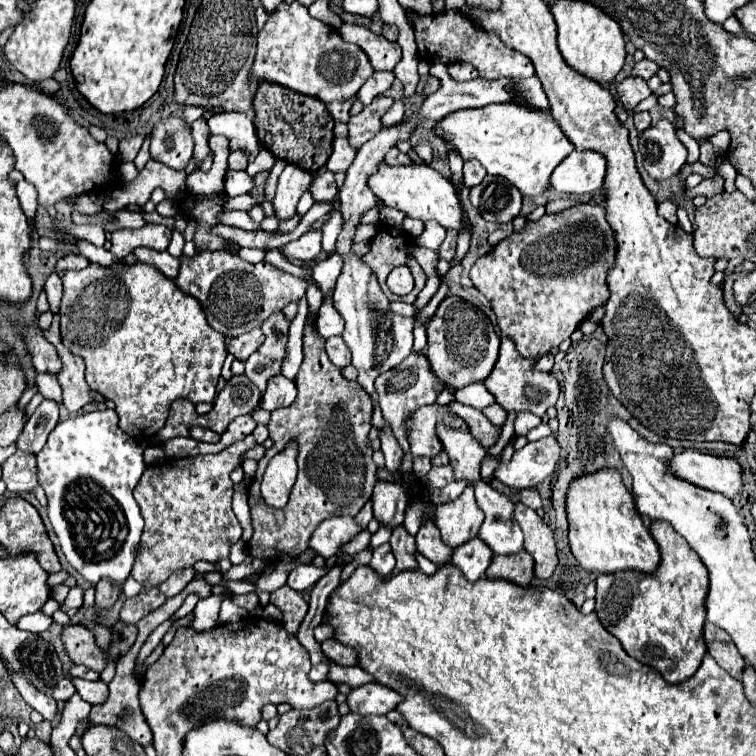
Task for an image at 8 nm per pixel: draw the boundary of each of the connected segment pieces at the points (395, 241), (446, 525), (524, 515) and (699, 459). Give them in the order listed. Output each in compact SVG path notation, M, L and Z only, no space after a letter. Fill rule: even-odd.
M381 226L379 232L375 234L375 238L369 242L369 252L365 256L361 256L361 262L365 266L369 266L373 270L373 274L377 276L379 286L385 292L385 296L389 298L389 302L403 300L403 302L411 302L413 304L415 298L417 298L417 294L425 286L425 272L417 264L417 260L409 256L411 242L413 240L407 234L393 234L387 226ZM403 264L409 266L409 270L411 270L411 274L415 278L415 288L407 296L395 296L387 288L385 280L387 280L387 276L389 276L389 272L393 268L403 266Z
M465 488L457 500L439 504L433 518L441 530L443 542L451 548L457 548L479 534L483 524L483 510L477 506L473 488Z
M515 500L515 520L523 530L523 548L535 560L535 576L541 580L549 578L557 566L557 550L551 528L537 516L535 510L527 508L519 500Z
M683 450L675 454L671 470L683 480L691 480L701 488L721 492L735 498L743 490L743 466L725 456L713 456L699 450Z

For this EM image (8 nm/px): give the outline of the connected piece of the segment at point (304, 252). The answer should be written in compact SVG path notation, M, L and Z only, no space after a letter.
M309 228L301 238L287 242L279 248L287 258L303 258L313 260L321 252L321 230Z

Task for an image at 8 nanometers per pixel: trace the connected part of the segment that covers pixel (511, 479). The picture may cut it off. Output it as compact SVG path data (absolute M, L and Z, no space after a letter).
M547 436L537 442L527 442L521 450L513 454L509 464L499 462L495 476L505 486L515 490L535 488L539 482L551 476L559 460L559 452L561 450L555 436Z

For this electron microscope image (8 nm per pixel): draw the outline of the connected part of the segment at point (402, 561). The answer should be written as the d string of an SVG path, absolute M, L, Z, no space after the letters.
M395 526L393 528L393 536L389 540L391 548L393 548L393 554L397 558L397 566L395 566L395 572L399 572L399 568L417 568L417 562L415 562L415 536L409 534L405 530L405 526Z

